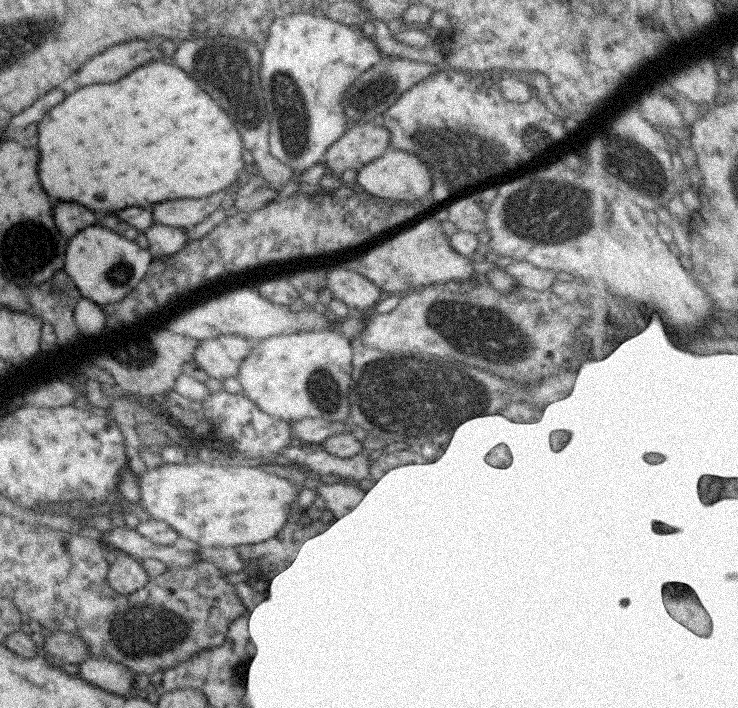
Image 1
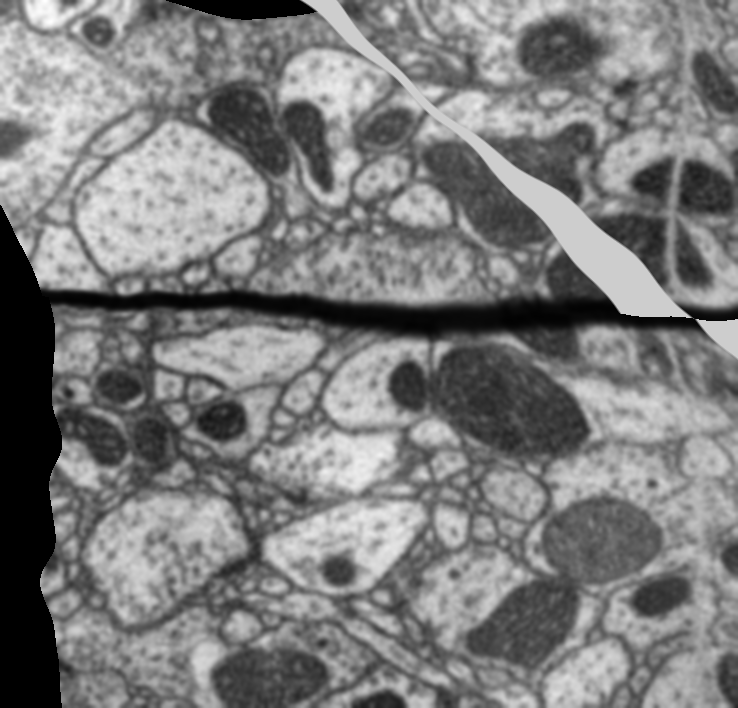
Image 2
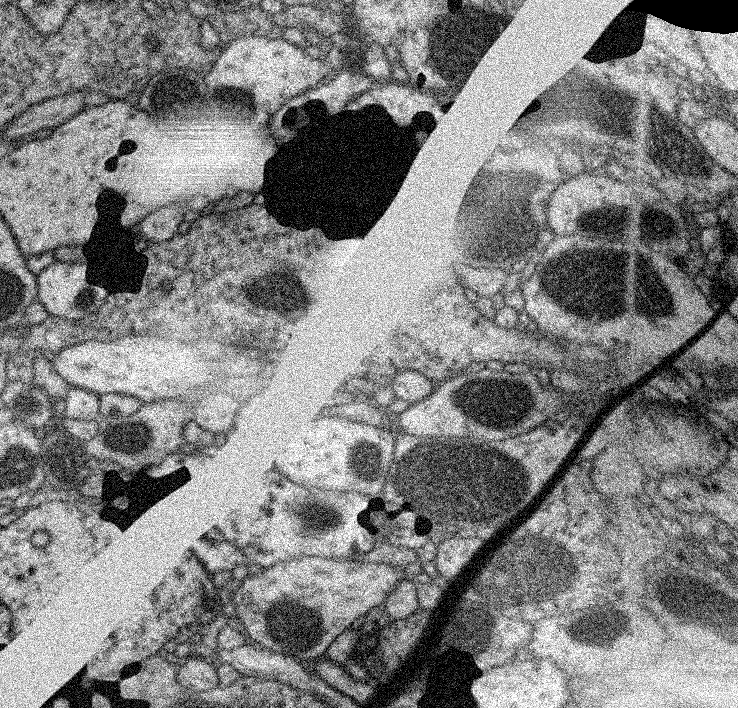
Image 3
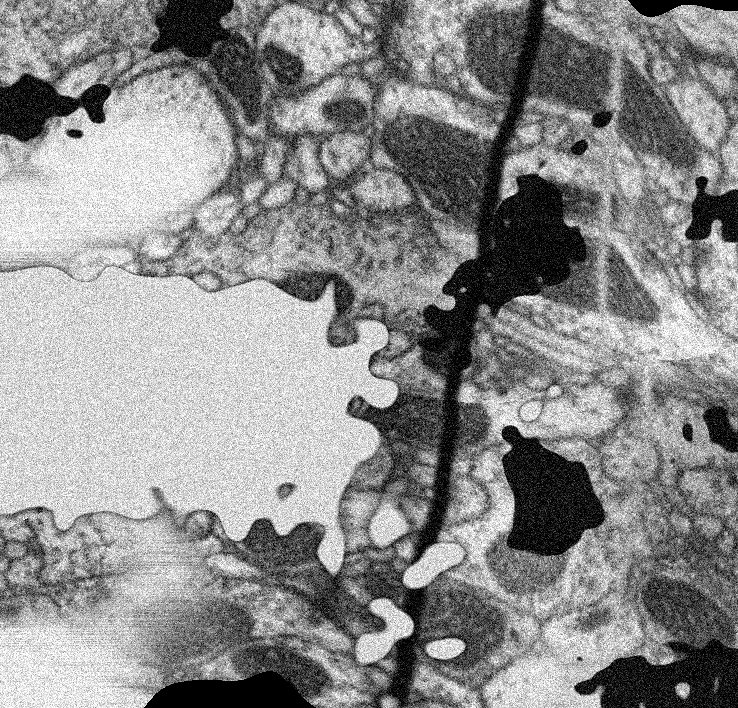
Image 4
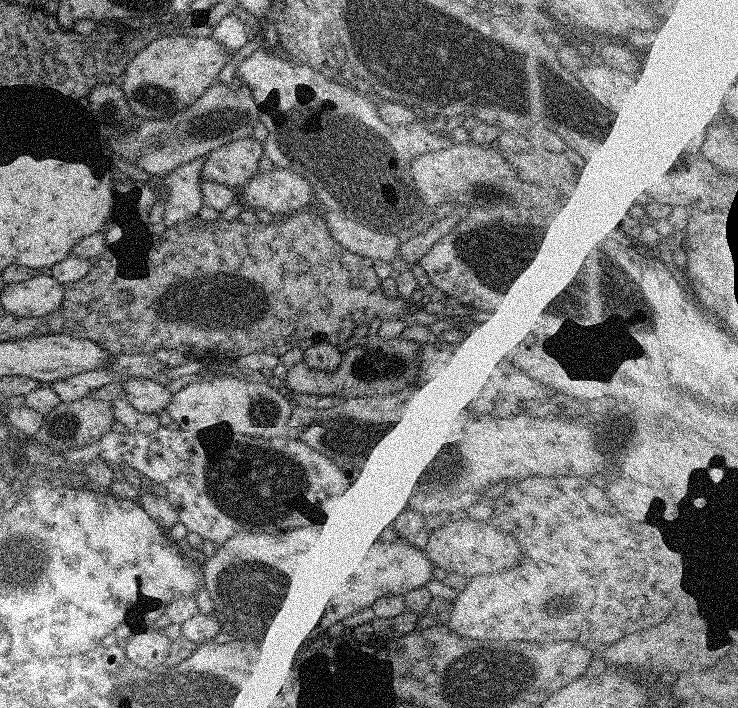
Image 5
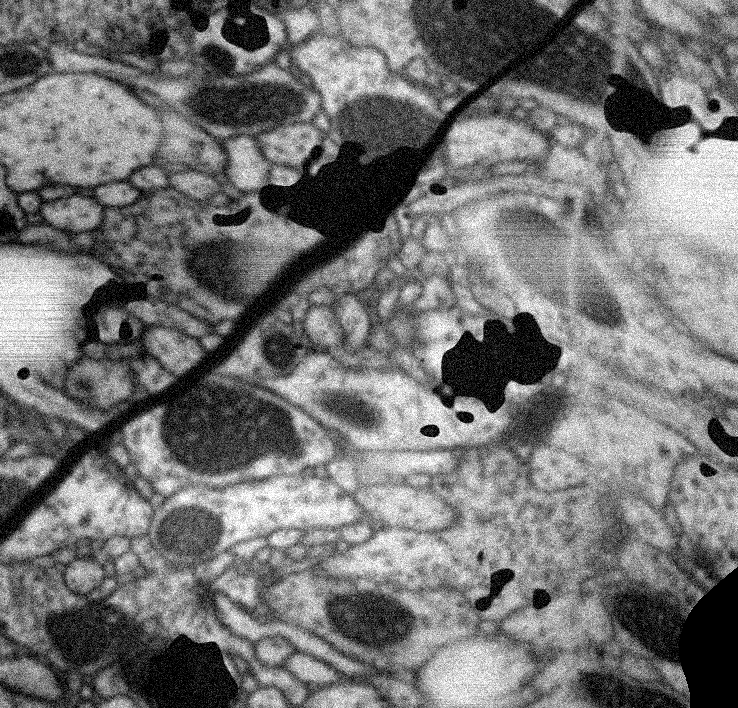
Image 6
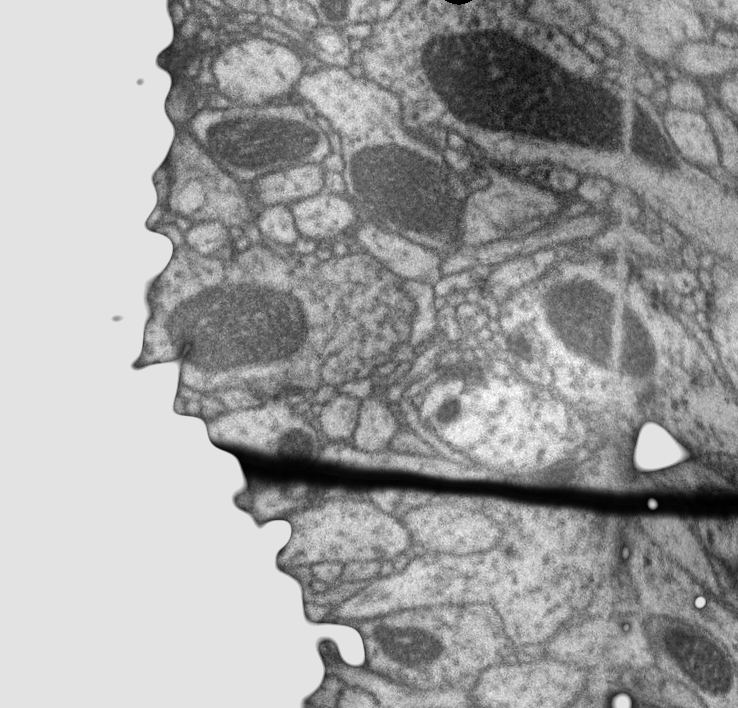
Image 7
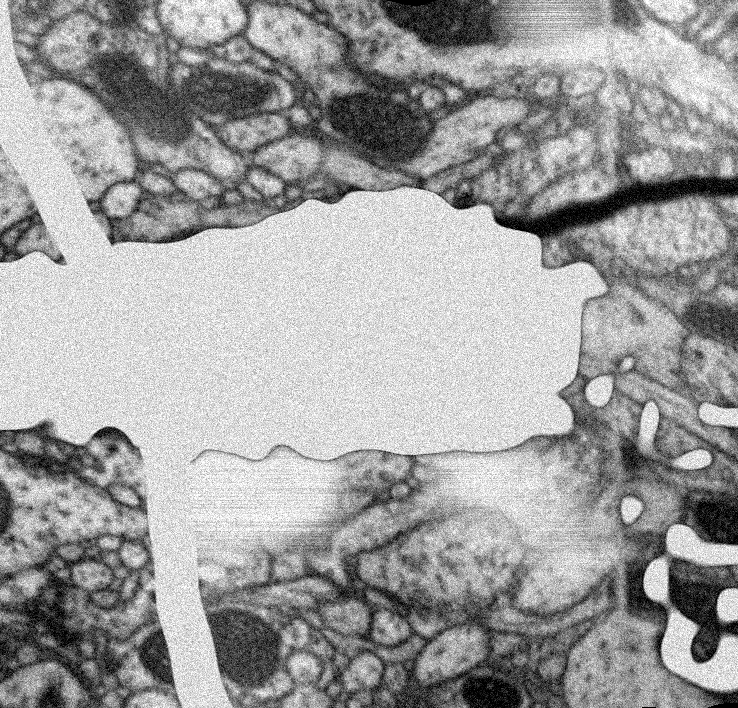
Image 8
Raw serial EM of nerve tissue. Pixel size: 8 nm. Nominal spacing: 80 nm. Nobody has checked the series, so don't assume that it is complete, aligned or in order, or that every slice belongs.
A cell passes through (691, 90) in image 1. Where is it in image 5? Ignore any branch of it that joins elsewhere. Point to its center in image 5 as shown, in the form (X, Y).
(617, 89)

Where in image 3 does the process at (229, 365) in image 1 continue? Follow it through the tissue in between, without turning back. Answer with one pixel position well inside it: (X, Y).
(216, 414)

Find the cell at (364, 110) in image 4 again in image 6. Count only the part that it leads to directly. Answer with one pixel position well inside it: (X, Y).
(221, 107)

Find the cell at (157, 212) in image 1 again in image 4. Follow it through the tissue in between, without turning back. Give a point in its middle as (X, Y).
(213, 217)

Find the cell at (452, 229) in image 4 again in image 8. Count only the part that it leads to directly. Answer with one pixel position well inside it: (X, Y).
(388, 184)

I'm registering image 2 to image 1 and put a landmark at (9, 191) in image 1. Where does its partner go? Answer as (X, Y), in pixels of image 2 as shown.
(63, 264)

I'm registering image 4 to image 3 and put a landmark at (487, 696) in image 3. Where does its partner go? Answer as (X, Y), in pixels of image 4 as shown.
(498, 691)

